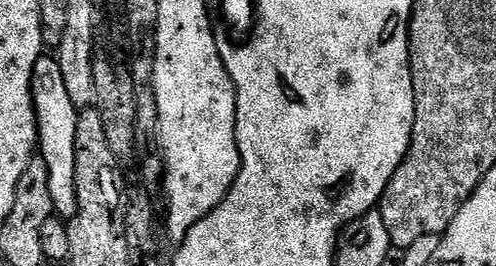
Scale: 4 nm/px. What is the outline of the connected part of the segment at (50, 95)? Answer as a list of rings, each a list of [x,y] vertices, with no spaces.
[[[42,56],[33,78],[36,119],[38,121],[38,154],[44,157],[43,169],[48,175],[50,196],[57,215],[69,220],[77,212],[76,192],[76,124],[78,110],[72,104],[64,84],[63,71],[55,57]]]

